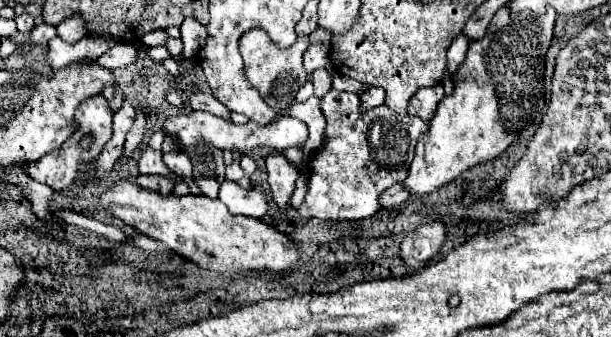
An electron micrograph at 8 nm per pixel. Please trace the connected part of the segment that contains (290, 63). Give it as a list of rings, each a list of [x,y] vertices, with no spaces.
[[[252,28],[244,32],[244,36],[240,38],[240,54],[244,58],[244,76],[264,96],[266,104],[274,108],[278,114],[294,102],[296,92],[308,82],[308,74],[302,64],[302,56],[308,46],[310,46],[310,38],[298,36],[292,46],[280,48],[268,38],[268,34],[262,28]]]

